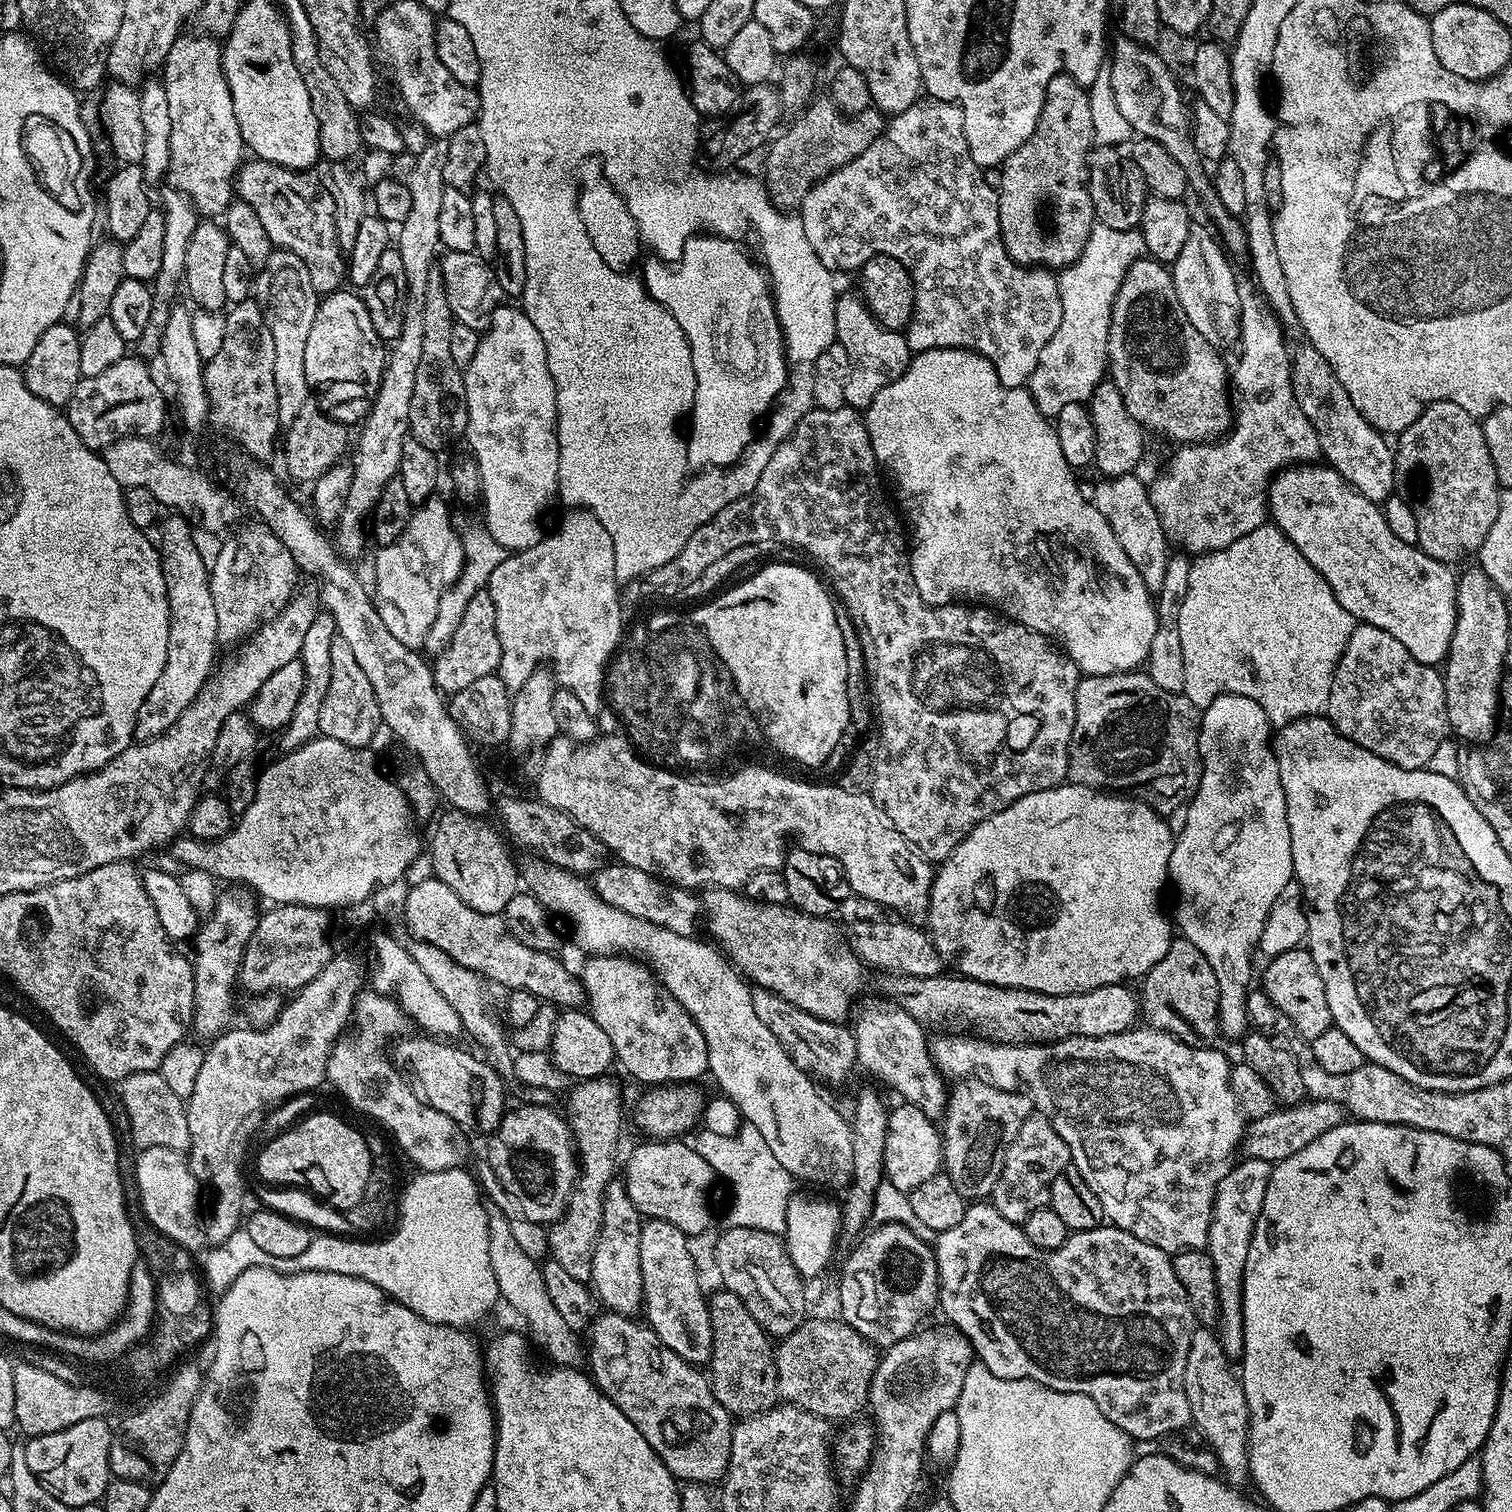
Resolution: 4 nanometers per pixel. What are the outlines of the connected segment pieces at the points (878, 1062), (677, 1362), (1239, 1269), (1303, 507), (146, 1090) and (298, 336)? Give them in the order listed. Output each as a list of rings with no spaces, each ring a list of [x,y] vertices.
[[[895,1002],[884,1003],[888,1004],[866,1009],[854,1023],[852,1033],[856,1039],[856,1063],[870,1075],[885,1080],[900,1095],[901,1101],[918,1106],[922,1114],[939,1121],[944,1115],[944,1107],[948,1105],[949,1089],[945,1077],[941,1076],[932,1060],[930,1038],[924,1034],[925,1025]]]
[[[605,1311],[597,1315],[587,1329],[586,1368],[600,1392],[608,1398],[637,1427],[650,1443],[660,1461],[677,1481],[711,1484],[721,1481],[728,1470],[732,1453],[732,1425],[734,1418],[713,1394],[707,1375],[695,1365],[690,1365],[654,1334],[645,1323],[617,1312]]]
[[[1244,1158],[1233,1163],[1232,1169],[1226,1174],[1218,1186],[1218,1194],[1212,1211],[1210,1222],[1210,1234],[1208,1235],[1208,1247],[1206,1249],[1209,1258],[1214,1262],[1214,1278],[1218,1282],[1218,1302],[1220,1303],[1220,1318],[1218,1321],[1218,1337],[1224,1353],[1228,1358],[1239,1357],[1244,1351],[1244,1311],[1242,1310],[1242,1298],[1244,1297],[1244,1271],[1246,1270],[1246,1254],[1250,1254],[1250,1242],[1254,1234],[1254,1226],[1258,1214],[1262,1210],[1262,1198],[1266,1198],[1266,1186],[1272,1177],[1273,1165]]]
[[[1313,462],[1277,472],[1268,486],[1268,506],[1271,523],[1284,531],[1286,538],[1298,546],[1314,570],[1326,578],[1330,590],[1334,590],[1334,598],[1342,602],[1353,618],[1361,624],[1386,630],[1390,638],[1398,638],[1398,642],[1402,642],[1418,662],[1436,666],[1447,657],[1448,642],[1456,625],[1457,573],[1452,573],[1443,559],[1429,554],[1423,547],[1402,542],[1390,530],[1384,509],[1377,501],[1352,488],[1335,468]]]
[[[159,1070],[130,1074],[119,1081],[120,1100],[124,1103],[124,1112],[128,1115],[128,1128],[132,1131],[132,1140],[137,1149],[147,1150],[150,1146],[166,1146],[168,1150],[187,1153],[190,1148],[190,1126],[186,1122],[185,1097],[174,1094],[162,1078]]]
[[[275,249],[257,271],[253,295],[263,313],[275,345],[274,383],[277,396],[279,425],[288,427],[309,403],[311,388],[306,382],[305,358],[307,337],[314,324],[320,294],[310,281],[305,263],[293,252]]]

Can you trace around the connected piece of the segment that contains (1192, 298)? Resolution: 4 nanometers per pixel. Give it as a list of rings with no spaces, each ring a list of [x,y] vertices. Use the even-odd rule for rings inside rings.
[[[1196,222],[1187,235],[1181,253],[1170,266],[1174,288],[1186,316],[1193,323],[1194,330],[1217,350],[1225,350],[1230,345],[1233,347],[1239,341],[1241,330],[1238,274],[1235,274],[1228,259],[1229,255],[1217,235]]]

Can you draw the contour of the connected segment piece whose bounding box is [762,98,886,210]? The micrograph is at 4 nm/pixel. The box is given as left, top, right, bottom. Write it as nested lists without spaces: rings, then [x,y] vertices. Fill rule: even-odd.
[[[813,99],[784,133],[781,131],[767,145],[768,157],[764,160],[762,180],[768,189],[769,200],[781,210],[799,209],[813,186],[831,172],[854,162],[854,158],[858,158],[866,146],[879,140],[885,131],[886,120],[879,111],[845,114],[832,105],[831,99],[823,99]]]

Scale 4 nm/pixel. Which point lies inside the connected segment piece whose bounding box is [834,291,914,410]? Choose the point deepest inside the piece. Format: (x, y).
(877, 356)

